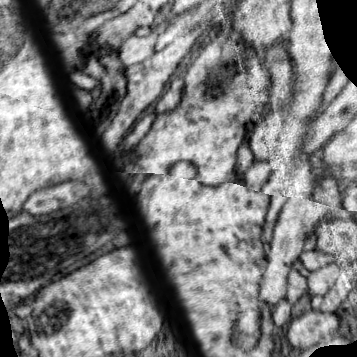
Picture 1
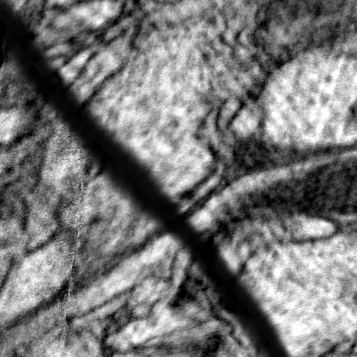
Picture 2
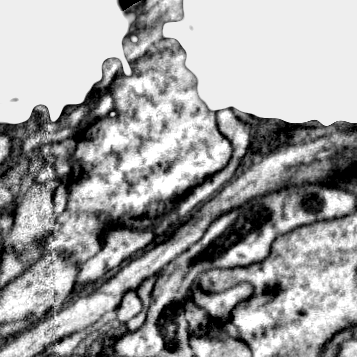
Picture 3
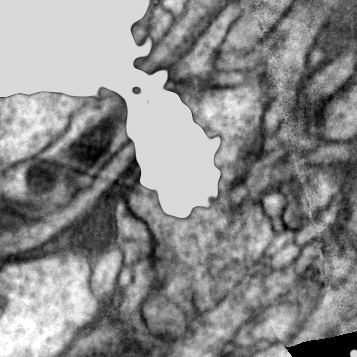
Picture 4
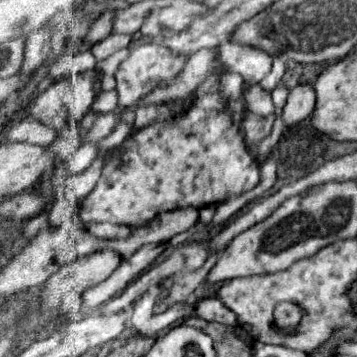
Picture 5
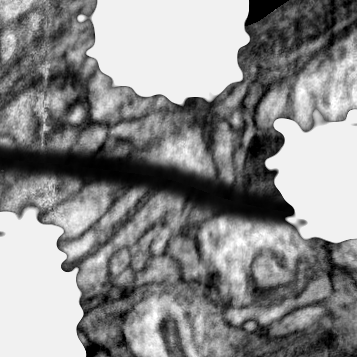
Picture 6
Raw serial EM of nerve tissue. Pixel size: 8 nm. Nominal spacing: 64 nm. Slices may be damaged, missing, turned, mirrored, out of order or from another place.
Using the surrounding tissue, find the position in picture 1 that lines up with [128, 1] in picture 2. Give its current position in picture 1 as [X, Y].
[278, 349]

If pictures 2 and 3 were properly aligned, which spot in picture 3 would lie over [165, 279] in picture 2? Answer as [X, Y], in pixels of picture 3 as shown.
[149, 300]

